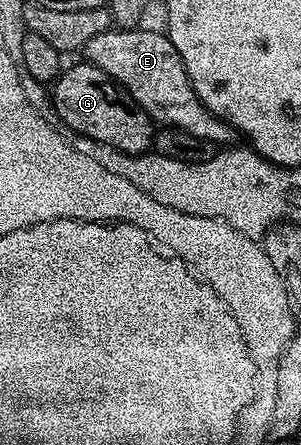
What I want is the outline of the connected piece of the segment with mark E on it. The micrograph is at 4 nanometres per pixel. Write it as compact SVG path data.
M110 29L99 33L99 37L91 37L83 49L83 55L90 63L94 63L103 73L107 73L120 85L129 96L139 104L141 108L149 114L149 118L154 124L166 127L178 127L187 133L191 133L200 139L206 139L218 145L225 145L230 142L229 138L234 138L235 132L229 124L216 119L209 110L201 104L199 97L195 93L191 81L185 72L183 61L171 45L168 34L157 31L141 31L142 29Z

